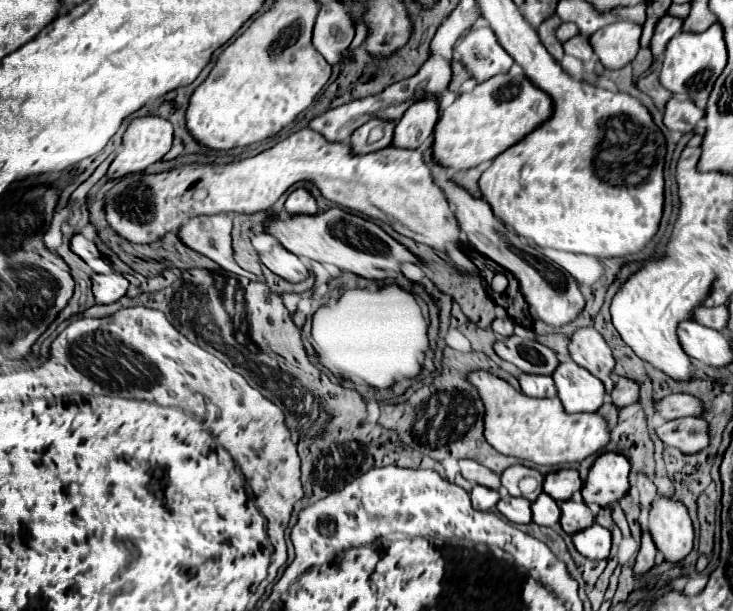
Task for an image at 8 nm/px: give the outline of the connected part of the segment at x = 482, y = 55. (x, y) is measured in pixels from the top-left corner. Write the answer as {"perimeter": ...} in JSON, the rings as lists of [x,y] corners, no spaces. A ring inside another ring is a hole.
{"perimeter":[[[486,26],[468,30],[456,42],[454,52],[458,52],[460,64],[478,82],[488,80],[490,76],[496,76],[496,74],[504,74],[514,64],[512,56],[496,40],[496,34]]]}

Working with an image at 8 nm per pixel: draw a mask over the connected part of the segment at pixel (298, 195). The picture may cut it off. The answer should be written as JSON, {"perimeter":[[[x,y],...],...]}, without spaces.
{"perimeter":[[[296,188],[286,200],[286,210],[290,214],[314,214],[314,212],[318,212],[318,204],[316,204],[314,196],[310,194],[310,190]]]}

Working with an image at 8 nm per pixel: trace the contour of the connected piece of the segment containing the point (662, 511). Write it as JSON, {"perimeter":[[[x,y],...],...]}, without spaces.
{"perimeter":[[[658,496],[652,502],[648,530],[668,562],[682,560],[694,546],[694,526],[688,508],[678,498]]]}

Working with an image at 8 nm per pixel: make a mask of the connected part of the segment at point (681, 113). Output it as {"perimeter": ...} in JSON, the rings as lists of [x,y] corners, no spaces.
{"perimeter":[[[670,98],[664,112],[664,124],[674,132],[692,132],[698,120],[704,118],[704,110],[698,108],[692,100],[678,100]]]}

